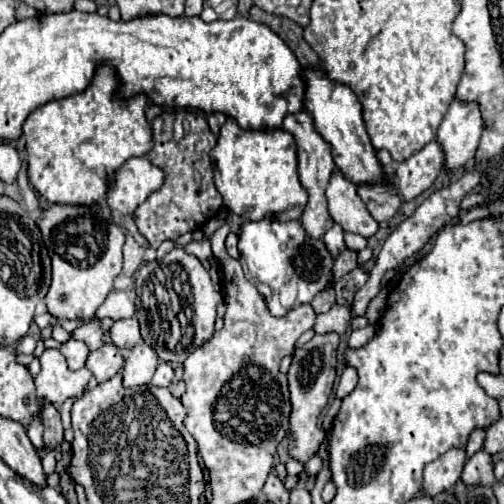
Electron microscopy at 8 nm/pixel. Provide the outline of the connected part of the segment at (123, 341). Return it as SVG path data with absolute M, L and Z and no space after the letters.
M136 318L116 320L110 328L110 340L122 352L128 352L130 348L134 348L138 342L142 342L138 320Z

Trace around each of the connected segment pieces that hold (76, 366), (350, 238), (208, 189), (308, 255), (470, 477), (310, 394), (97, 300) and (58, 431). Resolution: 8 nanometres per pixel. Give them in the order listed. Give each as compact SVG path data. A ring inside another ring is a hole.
M68 340L60 352L64 354L66 362L68 362L68 368L70 370L80 370L84 364L86 364L86 358L90 354L88 346L84 342L78 342L78 340Z
M345 232L344 241L348 249L357 252L365 249L368 245L366 238L360 236L359 234L354 234L350 232Z
M176 110L160 114L154 124L154 148L148 152L148 160L164 170L166 180L160 190L156 190L144 204L134 212L136 226L140 234L148 240L152 248L158 248L164 240L176 240L186 232L202 228L212 216L220 212L222 196L214 186L212 164L208 152L216 144L216 136L210 132L206 118L196 110ZM194 172L202 174L202 180L194 180Z
M262 218L258 222L244 222L238 232L238 250L246 278L266 298L274 316L284 316L294 306L310 304L318 292L332 284L330 252L322 240L306 236L298 220Z
M480 450L466 462L460 480L466 486L494 486L496 478L494 478L492 466L494 466L492 456L488 452Z
M336 332L314 334L310 342L298 348L292 356L292 364L288 370L288 386L290 386L290 438L288 438L288 454L290 458L306 464L324 442L324 430L318 428L318 416L326 408L332 384L336 380L336 350L340 344L340 336Z
M106 200L92 206L50 204L48 210L42 210L38 228L44 232L52 258L52 284L44 298L48 312L56 320L90 320L122 270L122 228L112 222Z
M44 402L44 446L46 450L60 446L62 440L64 440L64 430L60 422L60 412L52 404Z

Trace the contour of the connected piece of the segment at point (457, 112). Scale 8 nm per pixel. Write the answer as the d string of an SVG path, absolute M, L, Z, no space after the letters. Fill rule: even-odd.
M454 100L438 128L436 140L444 154L444 168L454 174L468 160L474 158L474 152L480 142L484 120L476 104L460 104Z

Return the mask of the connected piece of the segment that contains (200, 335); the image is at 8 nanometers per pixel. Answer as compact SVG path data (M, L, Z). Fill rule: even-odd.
M174 248L162 260L164 262L178 262L190 278L192 296L194 296L194 314L198 318L196 334L192 346L198 348L204 342L208 342L214 334L214 322L216 322L216 306L222 302L220 288L210 280L210 274L204 270L200 260L196 256L190 256L184 252L184 248Z

